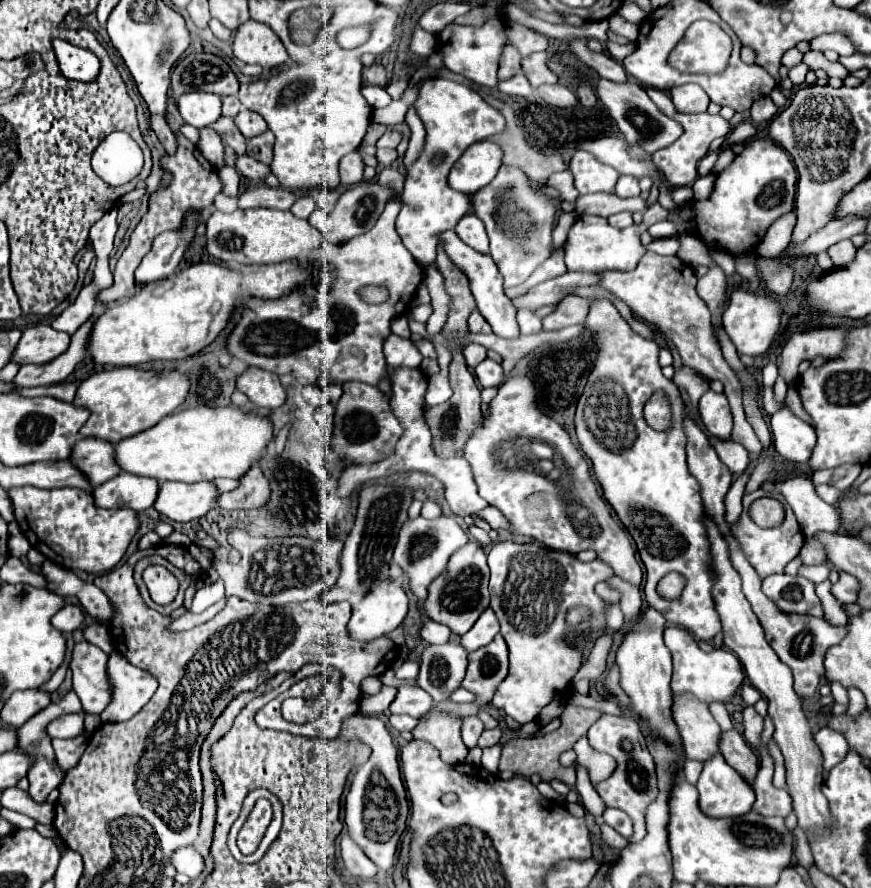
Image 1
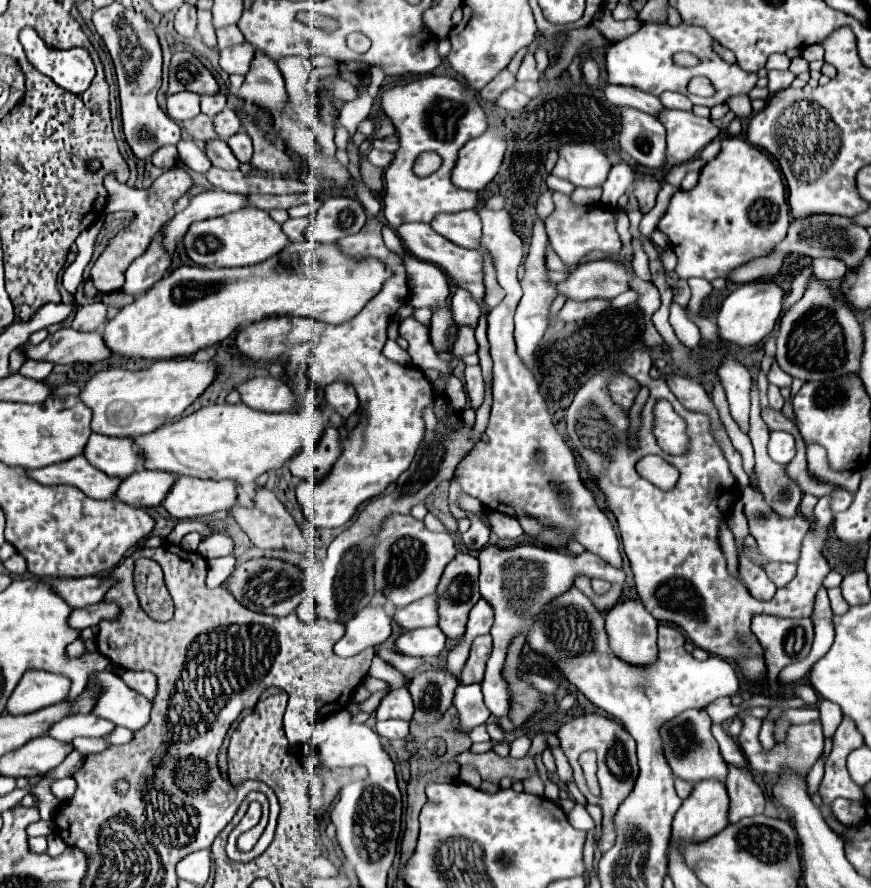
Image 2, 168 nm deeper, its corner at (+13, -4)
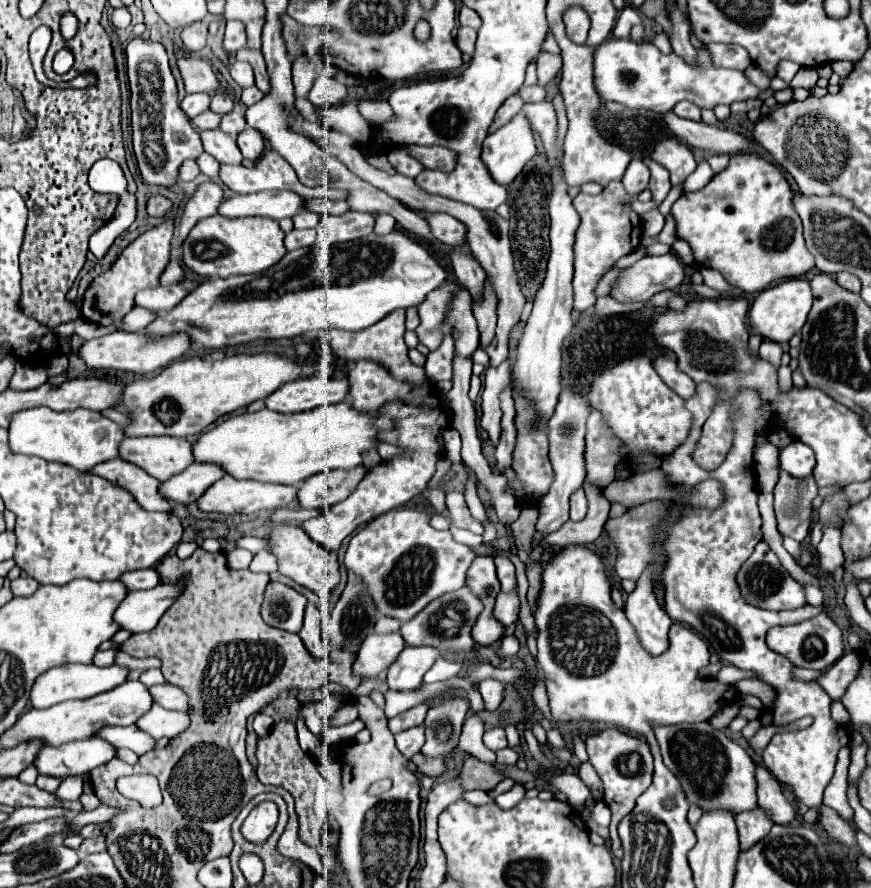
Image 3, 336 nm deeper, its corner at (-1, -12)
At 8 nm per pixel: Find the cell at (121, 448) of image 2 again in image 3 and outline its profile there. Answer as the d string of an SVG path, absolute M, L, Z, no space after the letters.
M139 436L125 438L119 456L131 464L139 464L157 480L169 480L195 462L191 442L173 436Z

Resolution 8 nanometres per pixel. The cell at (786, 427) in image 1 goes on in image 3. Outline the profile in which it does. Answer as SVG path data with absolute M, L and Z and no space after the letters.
M793 440L789 446L785 446L779 458L781 458L781 468L795 478L807 478L813 474L815 454L807 444L799 440Z

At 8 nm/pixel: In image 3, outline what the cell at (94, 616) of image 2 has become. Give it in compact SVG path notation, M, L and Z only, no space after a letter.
M159 584L151 590L133 590L115 612L121 628L129 632L153 630L165 610L181 596L183 584Z

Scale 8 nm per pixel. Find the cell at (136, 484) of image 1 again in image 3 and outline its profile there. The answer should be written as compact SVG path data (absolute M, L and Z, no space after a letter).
M195 462L189 468L185 468L181 474L169 478L161 484L163 494L169 496L175 504L191 504L201 498L201 494L221 480L227 472L219 464L207 464L207 462Z

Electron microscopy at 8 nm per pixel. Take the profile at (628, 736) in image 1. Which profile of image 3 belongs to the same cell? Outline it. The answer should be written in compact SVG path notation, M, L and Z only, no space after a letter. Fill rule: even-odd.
M607 728L601 734L589 736L587 738L587 752L589 752L589 762L593 764L595 772L599 774L599 778L603 780L603 790L605 790L605 802L613 812L611 818L611 852L615 858L623 856L623 848L621 848L621 840L617 836L617 824L635 808L635 800L647 790L647 786L651 784L651 776L653 776L653 756L649 750L649 744L643 738L637 736L629 736L623 734L617 728ZM631 756L639 756L641 764L639 766L631 766L627 760Z

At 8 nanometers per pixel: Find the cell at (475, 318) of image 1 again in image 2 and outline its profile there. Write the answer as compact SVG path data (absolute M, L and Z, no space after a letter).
M461 288L455 290L455 294L451 298L451 312L453 312L455 324L477 328L479 308L477 308L477 304L473 304L473 298L469 296L469 292L461 292Z

